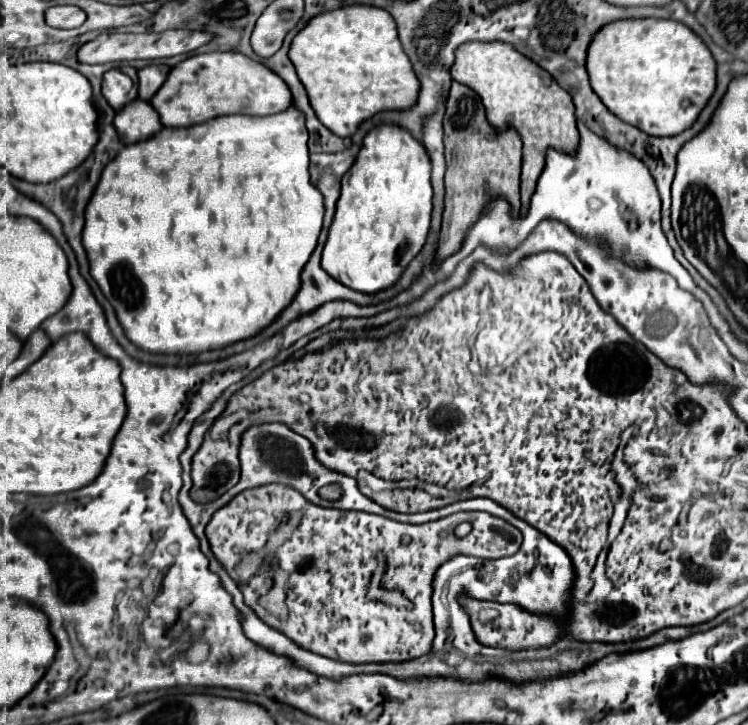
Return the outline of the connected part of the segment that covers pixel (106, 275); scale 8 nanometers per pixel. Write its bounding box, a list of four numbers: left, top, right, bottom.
[84,107,324,355]

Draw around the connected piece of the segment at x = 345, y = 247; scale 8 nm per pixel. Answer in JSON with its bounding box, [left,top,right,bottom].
[322,125,432,293]

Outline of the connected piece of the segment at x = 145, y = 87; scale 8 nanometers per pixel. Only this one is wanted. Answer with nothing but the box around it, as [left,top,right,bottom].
[138,65,170,101]

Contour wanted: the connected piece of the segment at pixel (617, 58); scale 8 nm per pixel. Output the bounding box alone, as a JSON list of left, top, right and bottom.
[588,19,716,137]

